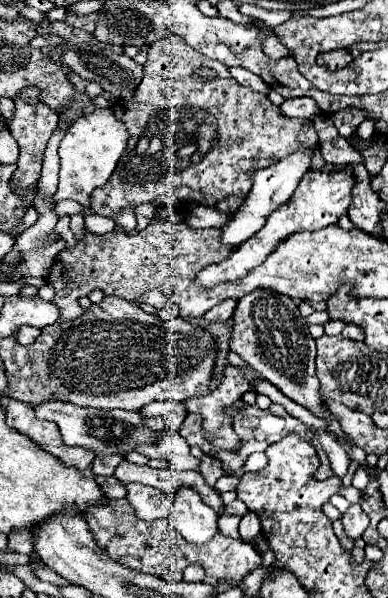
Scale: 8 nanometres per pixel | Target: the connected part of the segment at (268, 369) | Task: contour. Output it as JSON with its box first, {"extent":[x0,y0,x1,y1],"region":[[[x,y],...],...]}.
{"extent":[232,290,346,438],"region":[[[258,290],[258,292],[250,292],[250,296],[244,296],[238,300],[238,308],[234,312],[234,328],[232,328],[232,350],[248,364],[252,366],[264,380],[268,380],[270,384],[274,384],[282,394],[286,394],[290,400],[294,400],[296,404],[308,408],[312,414],[316,416],[326,416],[330,420],[330,430],[342,438],[346,438],[346,434],[342,432],[340,424],[328,416],[326,408],[322,406],[322,396],[320,396],[320,382],[316,378],[316,370],[314,370],[314,358],[316,358],[316,344],[314,338],[308,332],[308,324],[306,320],[300,316],[298,306],[294,300],[290,300],[288,296],[278,296],[278,292],[266,292],[266,290]]]}

